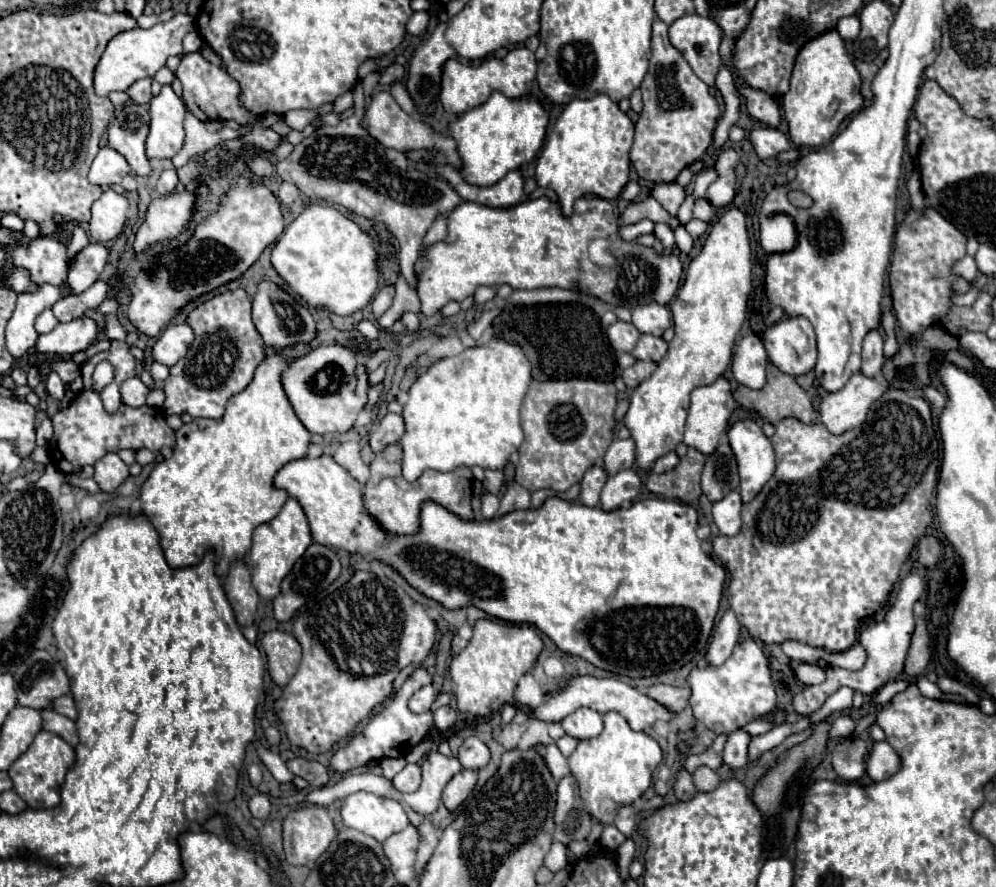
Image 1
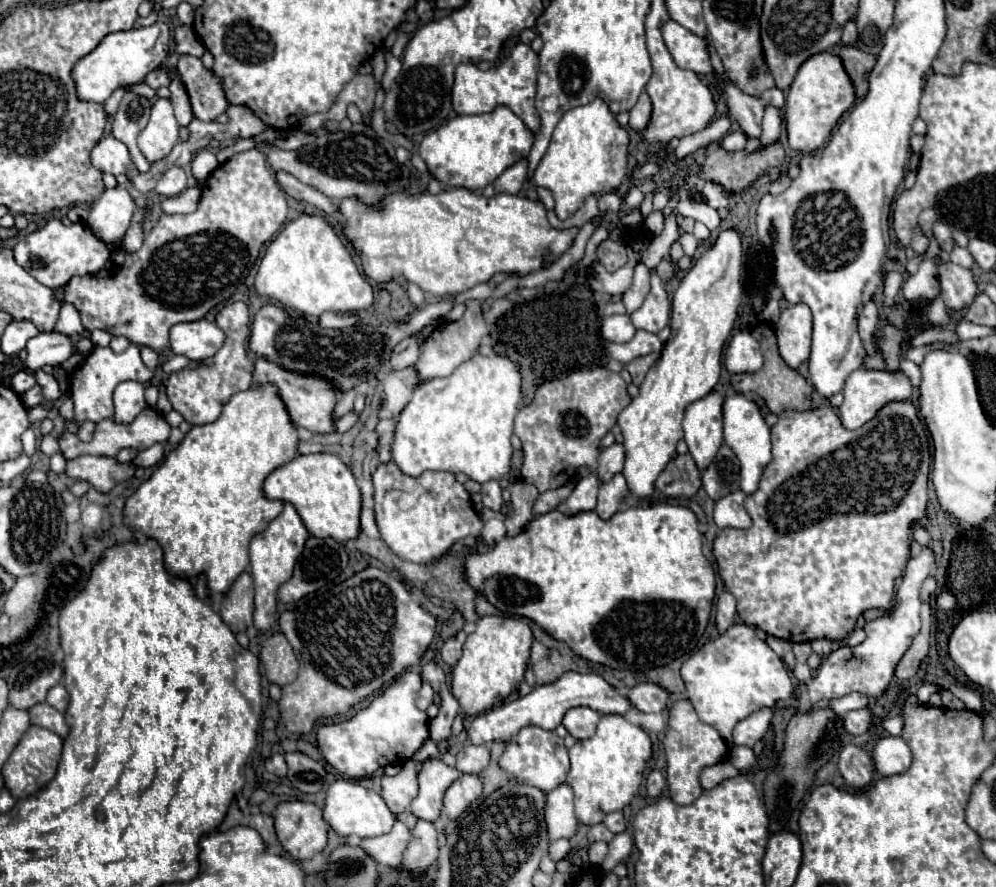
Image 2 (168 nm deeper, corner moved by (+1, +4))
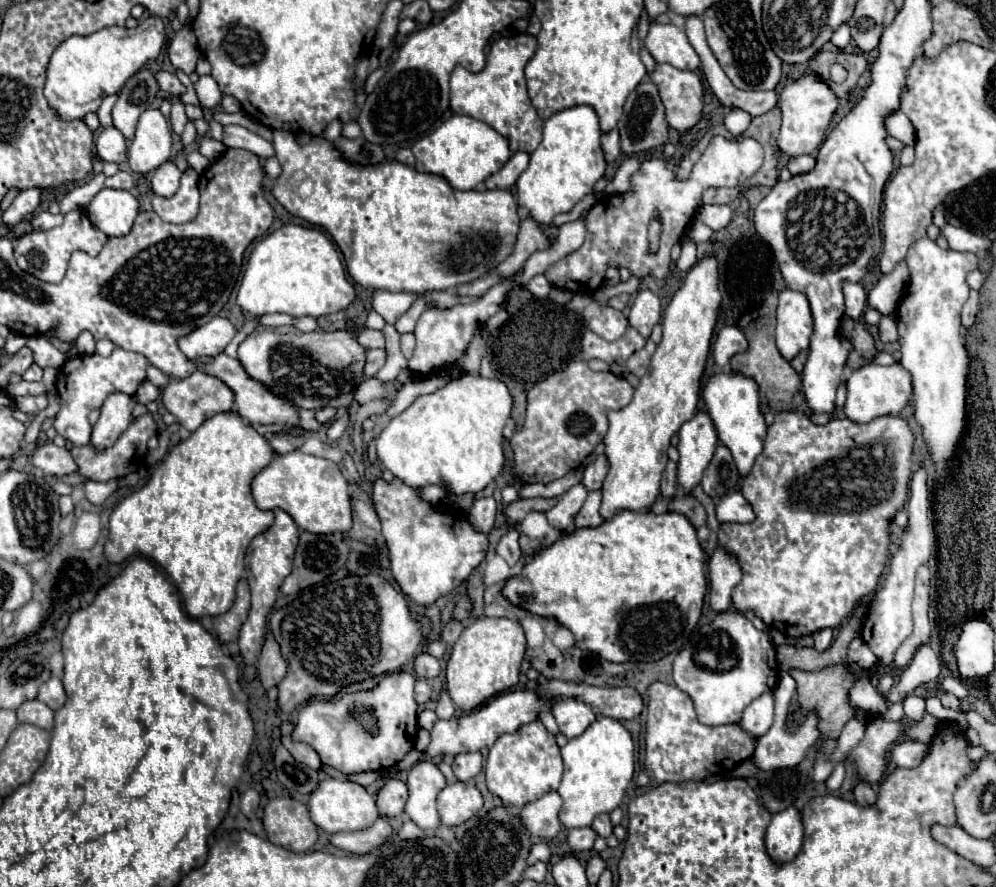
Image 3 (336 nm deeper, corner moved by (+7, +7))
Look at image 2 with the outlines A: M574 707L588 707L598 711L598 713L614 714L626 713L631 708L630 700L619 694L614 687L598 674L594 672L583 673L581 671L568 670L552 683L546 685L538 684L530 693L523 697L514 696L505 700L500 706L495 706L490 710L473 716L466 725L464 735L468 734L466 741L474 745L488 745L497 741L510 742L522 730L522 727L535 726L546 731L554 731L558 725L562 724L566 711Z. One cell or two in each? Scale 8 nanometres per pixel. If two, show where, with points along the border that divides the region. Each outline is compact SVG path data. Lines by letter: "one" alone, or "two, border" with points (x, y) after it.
A: one

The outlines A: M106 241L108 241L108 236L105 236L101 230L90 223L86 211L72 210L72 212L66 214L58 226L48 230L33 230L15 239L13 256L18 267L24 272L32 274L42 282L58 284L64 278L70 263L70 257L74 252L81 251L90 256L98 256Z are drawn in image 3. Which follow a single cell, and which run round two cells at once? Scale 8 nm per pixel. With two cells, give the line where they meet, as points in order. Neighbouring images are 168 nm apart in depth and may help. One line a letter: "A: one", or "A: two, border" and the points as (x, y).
A: one

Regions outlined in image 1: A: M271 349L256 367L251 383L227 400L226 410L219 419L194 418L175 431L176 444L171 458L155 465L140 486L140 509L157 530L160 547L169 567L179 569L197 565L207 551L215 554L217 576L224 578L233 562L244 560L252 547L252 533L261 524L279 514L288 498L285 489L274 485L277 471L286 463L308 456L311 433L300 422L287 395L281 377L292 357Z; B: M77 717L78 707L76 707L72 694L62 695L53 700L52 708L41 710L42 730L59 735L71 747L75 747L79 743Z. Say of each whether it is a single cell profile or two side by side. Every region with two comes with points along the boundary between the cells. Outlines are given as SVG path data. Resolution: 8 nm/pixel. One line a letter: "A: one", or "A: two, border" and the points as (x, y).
A: one
B: two, border (51, 708), (63, 714), (75, 720)

